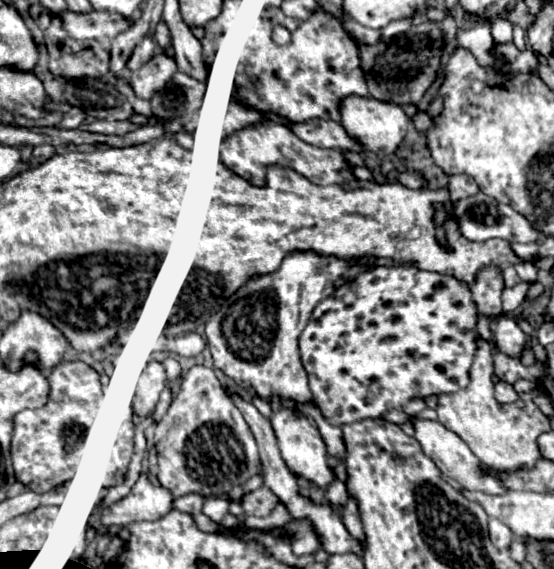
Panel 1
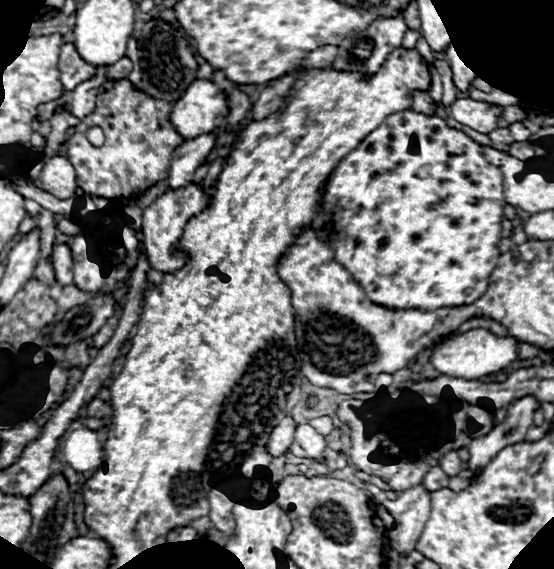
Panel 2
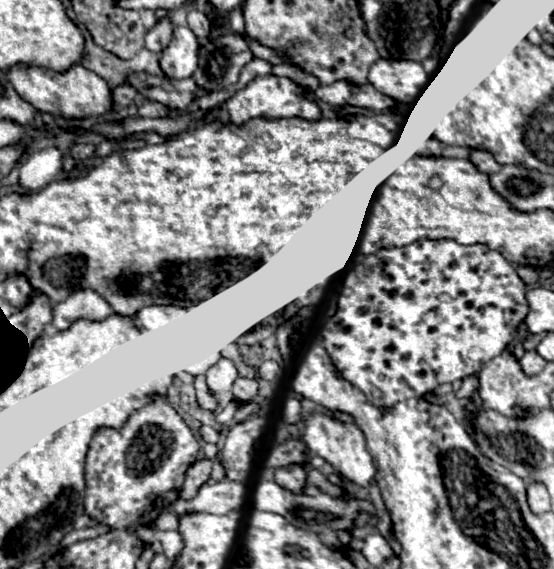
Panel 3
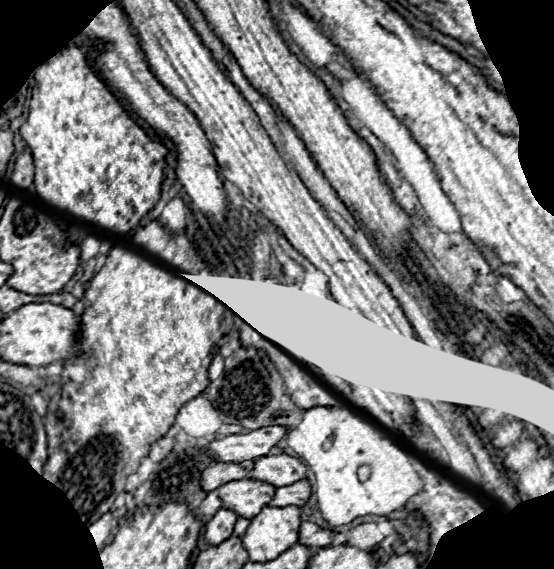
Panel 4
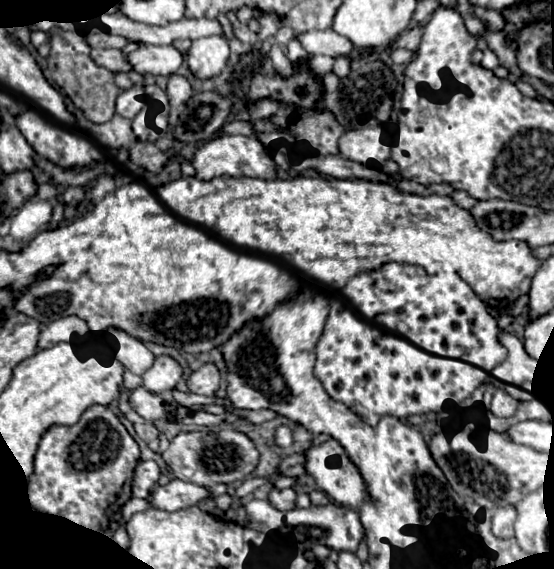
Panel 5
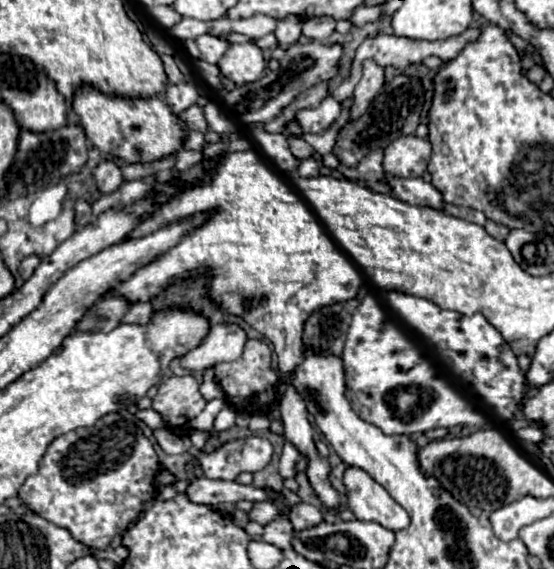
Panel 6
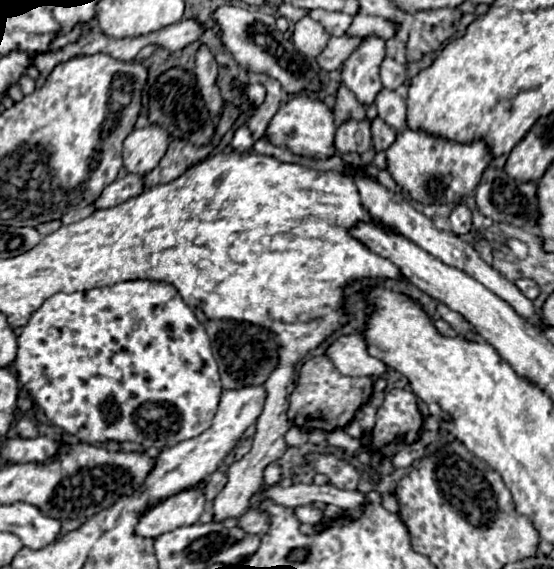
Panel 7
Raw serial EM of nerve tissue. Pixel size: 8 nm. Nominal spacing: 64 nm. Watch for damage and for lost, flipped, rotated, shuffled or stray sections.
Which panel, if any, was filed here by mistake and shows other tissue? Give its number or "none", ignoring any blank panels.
4

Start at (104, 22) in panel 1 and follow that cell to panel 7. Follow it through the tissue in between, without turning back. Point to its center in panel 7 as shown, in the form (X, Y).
(336, 24)

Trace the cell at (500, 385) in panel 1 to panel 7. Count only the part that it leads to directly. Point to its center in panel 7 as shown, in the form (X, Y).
(26, 427)

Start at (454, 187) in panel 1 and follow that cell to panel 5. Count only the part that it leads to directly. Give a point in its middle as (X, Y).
(463, 199)

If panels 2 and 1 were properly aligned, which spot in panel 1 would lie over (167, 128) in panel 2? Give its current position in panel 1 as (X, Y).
(343, 105)

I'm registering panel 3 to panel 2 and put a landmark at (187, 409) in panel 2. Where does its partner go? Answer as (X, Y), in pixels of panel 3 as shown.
(132, 227)

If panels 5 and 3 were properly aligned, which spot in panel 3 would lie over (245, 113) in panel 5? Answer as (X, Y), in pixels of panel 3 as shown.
(274, 48)

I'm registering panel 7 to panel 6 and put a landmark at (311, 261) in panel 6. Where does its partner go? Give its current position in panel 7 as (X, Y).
(254, 276)

